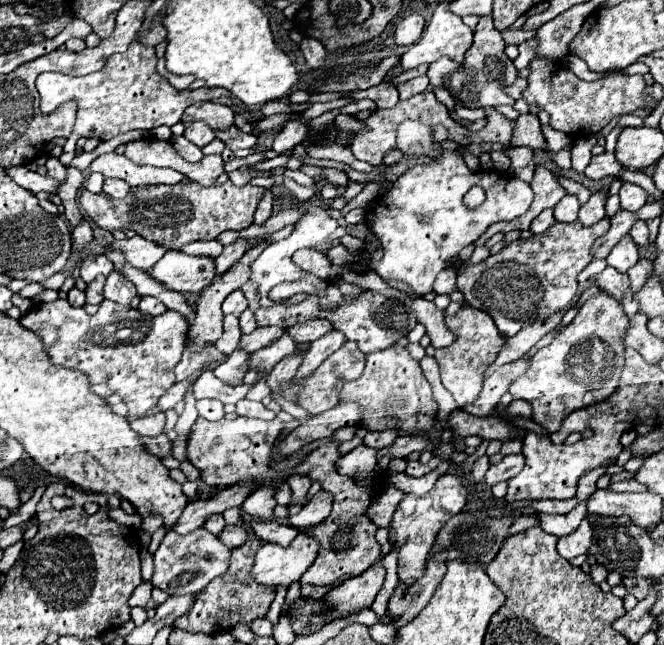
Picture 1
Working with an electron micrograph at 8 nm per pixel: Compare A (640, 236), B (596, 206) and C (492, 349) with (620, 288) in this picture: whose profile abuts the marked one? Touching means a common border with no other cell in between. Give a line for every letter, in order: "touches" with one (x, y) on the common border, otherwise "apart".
A: apart
B: apart
C: apart

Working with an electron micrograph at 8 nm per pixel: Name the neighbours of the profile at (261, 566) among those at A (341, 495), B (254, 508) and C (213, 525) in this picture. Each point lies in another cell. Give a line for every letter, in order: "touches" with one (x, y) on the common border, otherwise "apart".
A: touches (316, 554)
B: apart
C: apart

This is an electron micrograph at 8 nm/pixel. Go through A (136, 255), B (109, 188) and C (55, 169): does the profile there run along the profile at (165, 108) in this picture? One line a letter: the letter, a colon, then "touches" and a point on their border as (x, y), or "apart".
A: apart
B: apart
C: touches (62, 163)

